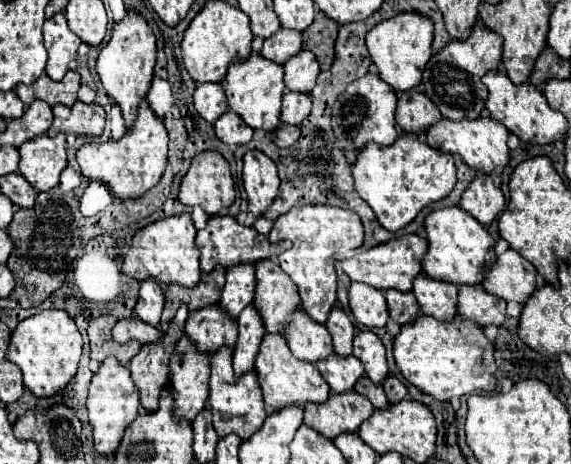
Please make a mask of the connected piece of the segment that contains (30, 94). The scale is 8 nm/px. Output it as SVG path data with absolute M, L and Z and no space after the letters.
M68 71L62 81L52 81L48 75L42 75L32 85L18 85L16 95L24 105L30 105L36 99L46 101L50 107L62 103L72 107L76 103L76 93L80 89L80 75L76 71Z

